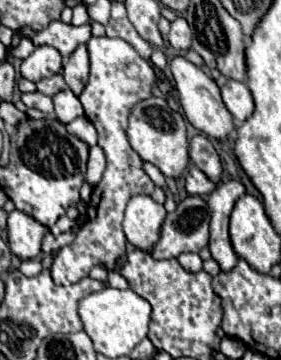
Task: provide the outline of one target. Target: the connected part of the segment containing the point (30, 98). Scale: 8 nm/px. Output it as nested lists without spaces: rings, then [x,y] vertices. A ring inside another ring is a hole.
[[[41,92],[23,94],[21,100],[25,102],[27,108],[37,108],[37,110],[41,110],[41,112],[45,112],[45,114],[51,114],[51,112],[53,112],[53,102],[51,102],[51,98],[45,96],[45,94],[41,94]]]

